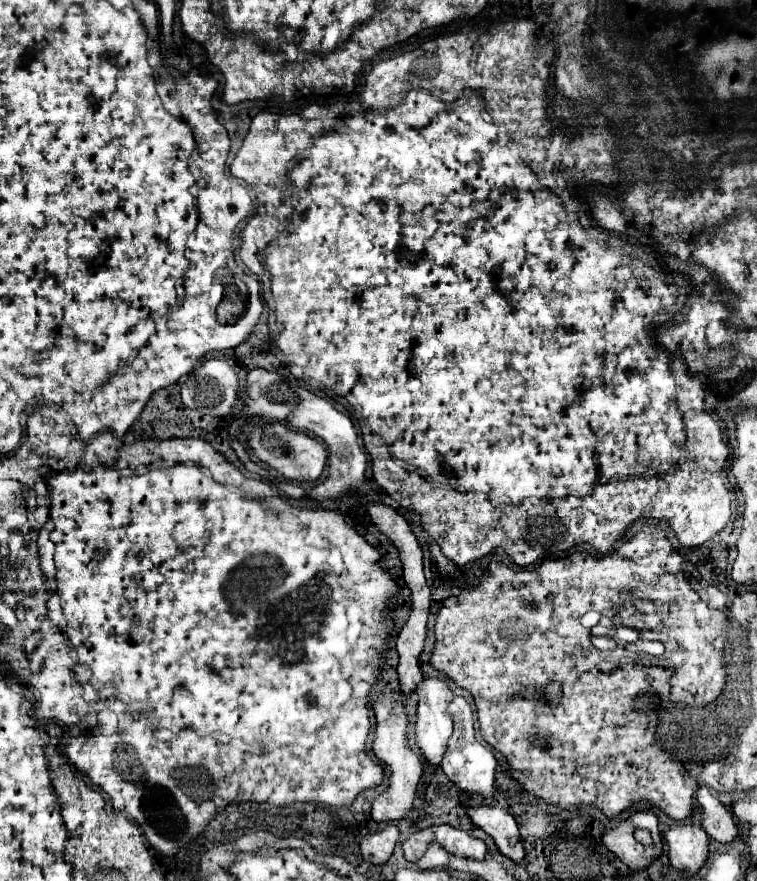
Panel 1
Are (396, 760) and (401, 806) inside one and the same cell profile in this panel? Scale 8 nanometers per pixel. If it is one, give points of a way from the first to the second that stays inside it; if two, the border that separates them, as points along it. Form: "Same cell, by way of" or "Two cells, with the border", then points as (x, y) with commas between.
Same cell, by way of (400, 783)

